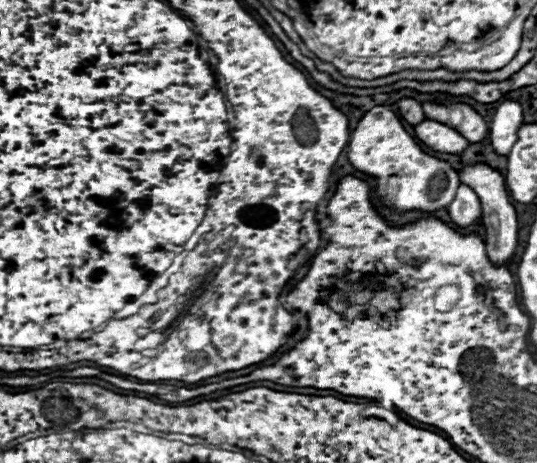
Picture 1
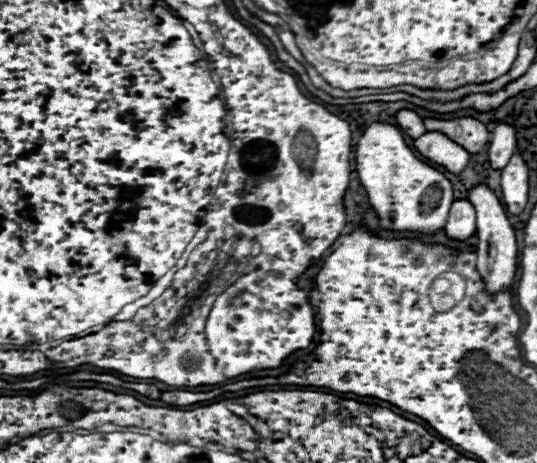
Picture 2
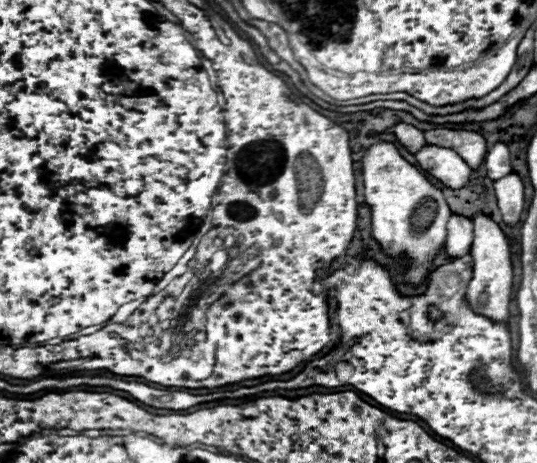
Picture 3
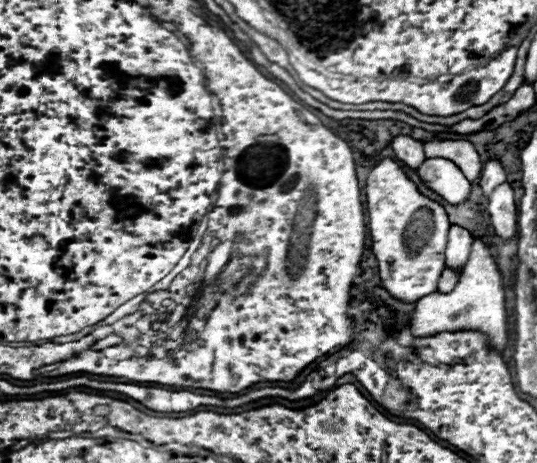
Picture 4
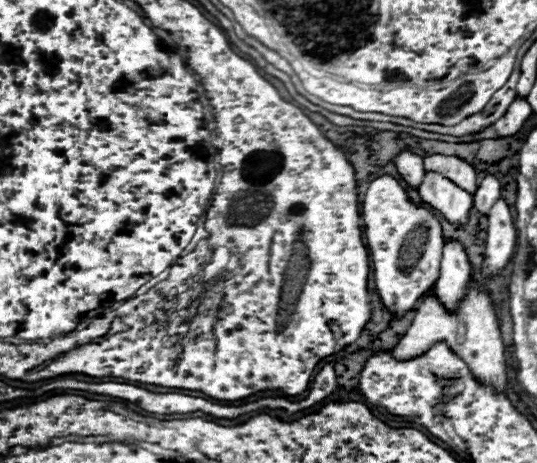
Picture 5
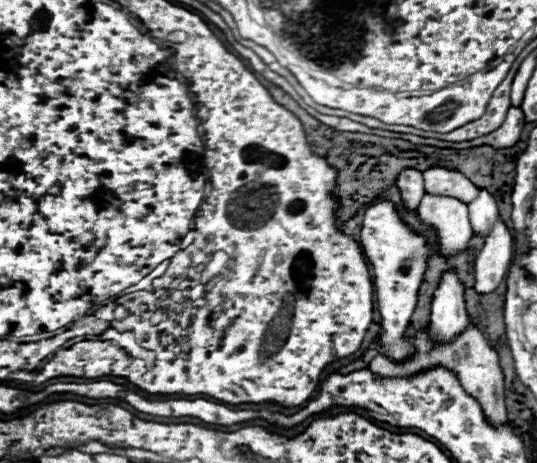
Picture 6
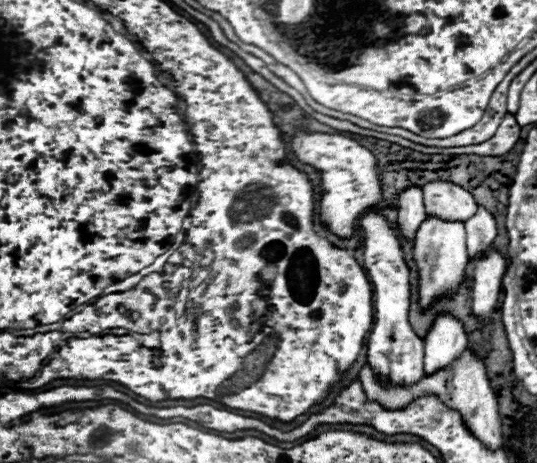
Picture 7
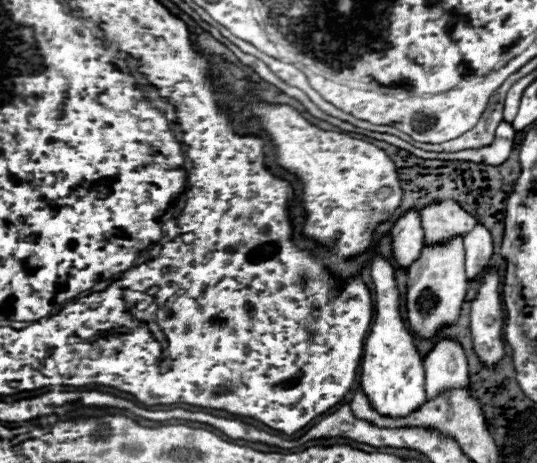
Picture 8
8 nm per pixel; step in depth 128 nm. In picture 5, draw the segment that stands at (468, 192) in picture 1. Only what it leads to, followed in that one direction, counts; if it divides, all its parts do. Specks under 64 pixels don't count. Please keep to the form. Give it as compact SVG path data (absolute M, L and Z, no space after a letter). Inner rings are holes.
M448 242L444 246L444 256L440 264L440 276L434 286L436 298L444 304L448 312L460 306L470 282L470 262L464 248L458 242Z

